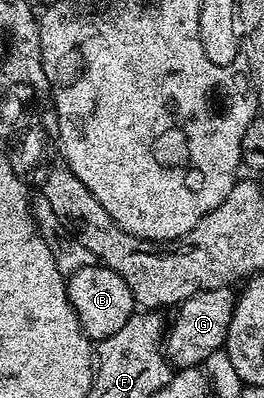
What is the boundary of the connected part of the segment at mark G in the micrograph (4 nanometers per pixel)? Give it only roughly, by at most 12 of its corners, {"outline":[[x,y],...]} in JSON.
{"outline":[[200,290],[176,307],[164,348],[200,367],[224,347],[237,294]]}

